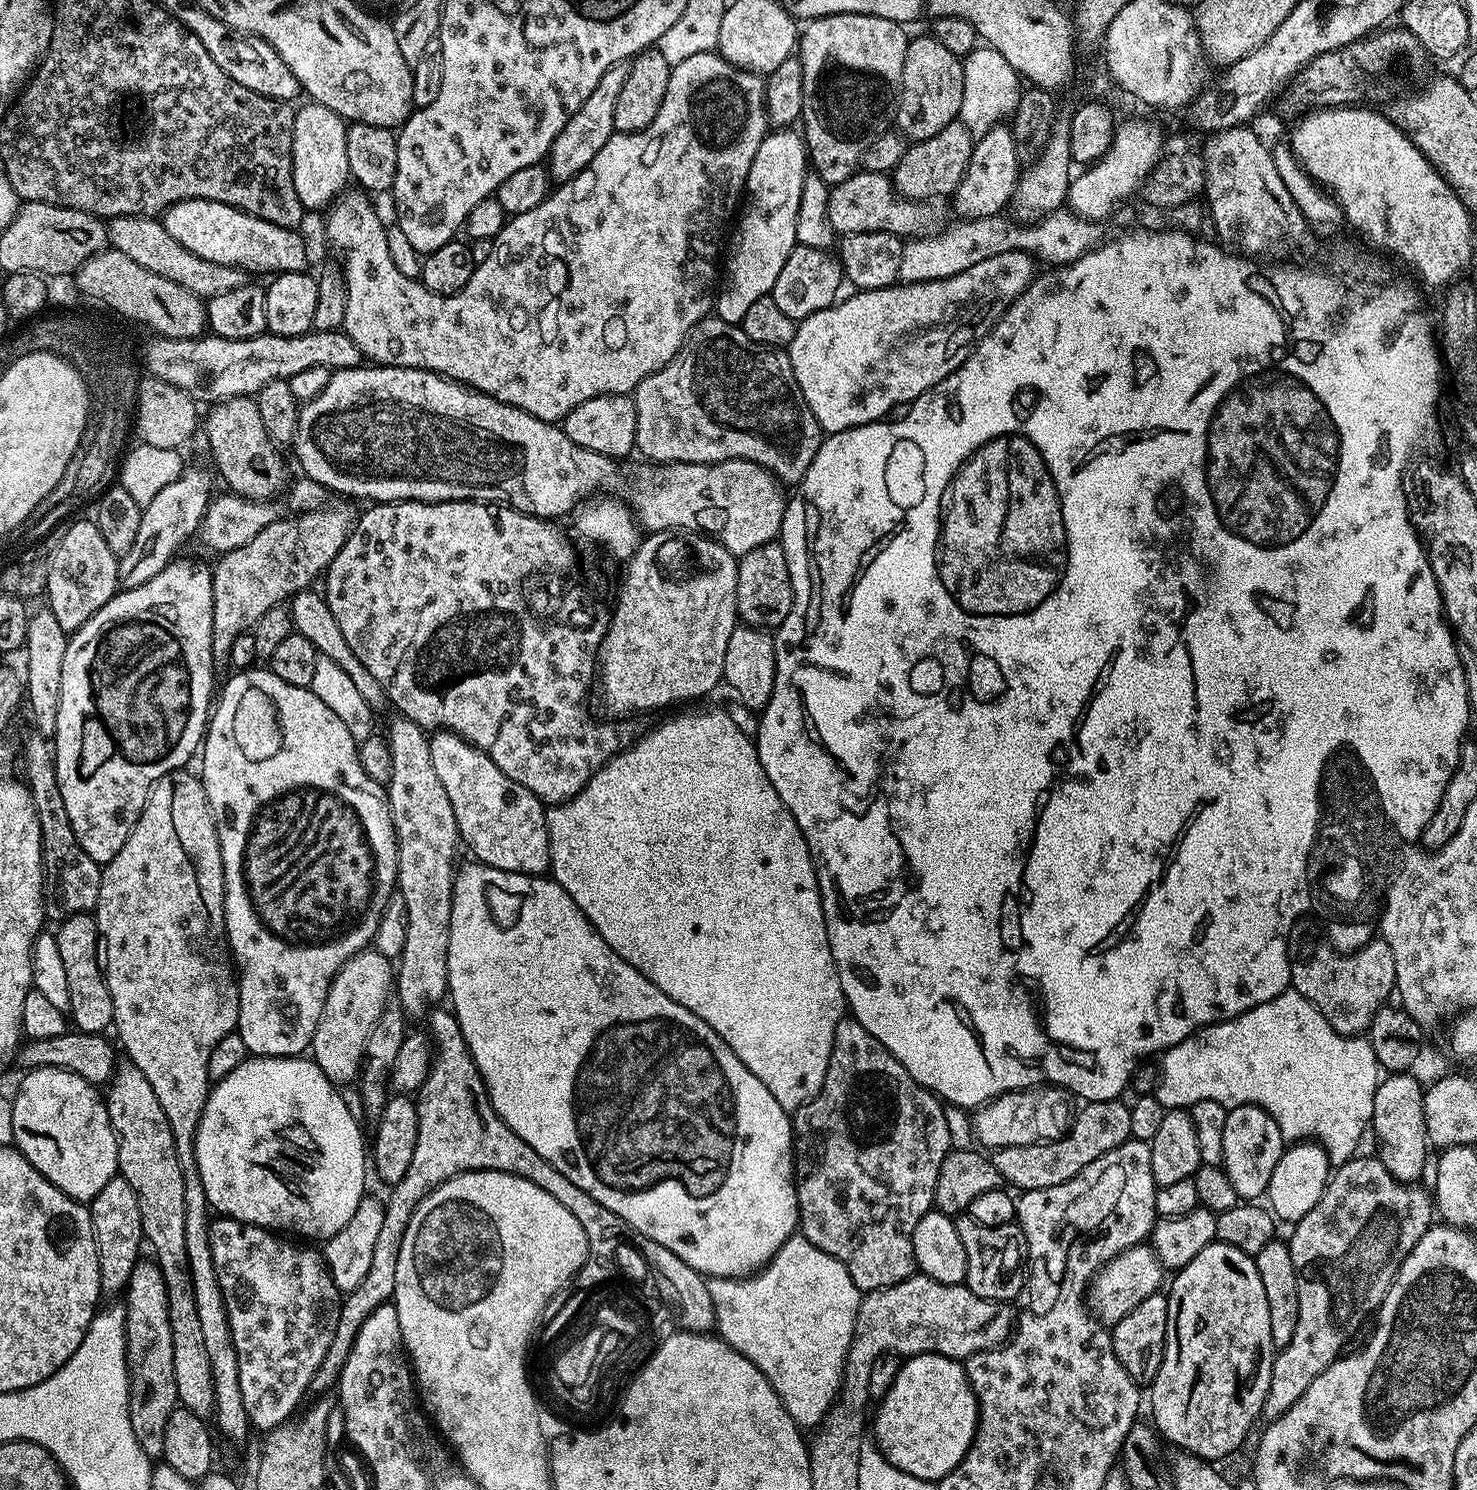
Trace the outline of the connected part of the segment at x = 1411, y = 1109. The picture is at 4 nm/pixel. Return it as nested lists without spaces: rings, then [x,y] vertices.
[[[1388,1074],[1381,1079],[1374,1094],[1374,1114],[1371,1131],[1376,1131],[1376,1140],[1380,1143],[1378,1158],[1390,1170],[1396,1180],[1416,1182],[1424,1172],[1424,1163],[1428,1160],[1430,1141],[1424,1125],[1425,1085],[1419,1084],[1412,1074]]]

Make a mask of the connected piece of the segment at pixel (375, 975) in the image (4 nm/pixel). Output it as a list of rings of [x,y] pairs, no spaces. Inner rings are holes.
[[[361,950],[349,957],[333,976],[328,993],[325,994],[318,1026],[314,1030],[310,1045],[311,1059],[316,1061],[316,1065],[323,1070],[326,1078],[331,1080],[333,1084],[344,1086],[347,1080],[355,1078],[356,1071],[358,1073],[361,1071],[366,1038],[370,1034],[372,1024],[378,1022],[378,1018],[382,1014],[386,998],[390,995],[393,974],[393,961],[386,959],[375,950]]]

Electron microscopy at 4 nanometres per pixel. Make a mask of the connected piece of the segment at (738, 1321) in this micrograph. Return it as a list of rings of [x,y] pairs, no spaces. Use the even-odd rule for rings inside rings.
[[[794,1234],[777,1252],[773,1253],[771,1259],[759,1270],[753,1271],[743,1278],[718,1276],[709,1279],[707,1285],[710,1292],[710,1302],[716,1315],[714,1328],[720,1339],[727,1342],[734,1350],[741,1352],[747,1360],[754,1362],[754,1366],[758,1366],[758,1370],[762,1370],[762,1374],[768,1379],[770,1386],[778,1394],[782,1406],[790,1414],[790,1418],[797,1428],[807,1430],[807,1428],[817,1427],[816,1429],[819,1429],[827,1421],[828,1414],[840,1395],[840,1387],[844,1383],[844,1367],[848,1364],[848,1351],[856,1333],[856,1319],[858,1318],[858,1310],[862,1299],[861,1290],[854,1282],[854,1278],[850,1278],[844,1263],[838,1258],[826,1254],[826,1250],[818,1250],[818,1246],[811,1244],[805,1236]]]

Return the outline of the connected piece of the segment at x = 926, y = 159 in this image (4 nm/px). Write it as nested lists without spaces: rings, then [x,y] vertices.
[[[960,119],[952,120],[938,134],[909,143],[890,179],[897,192],[909,200],[928,202],[931,196],[951,197],[970,166],[973,143],[974,133]]]

